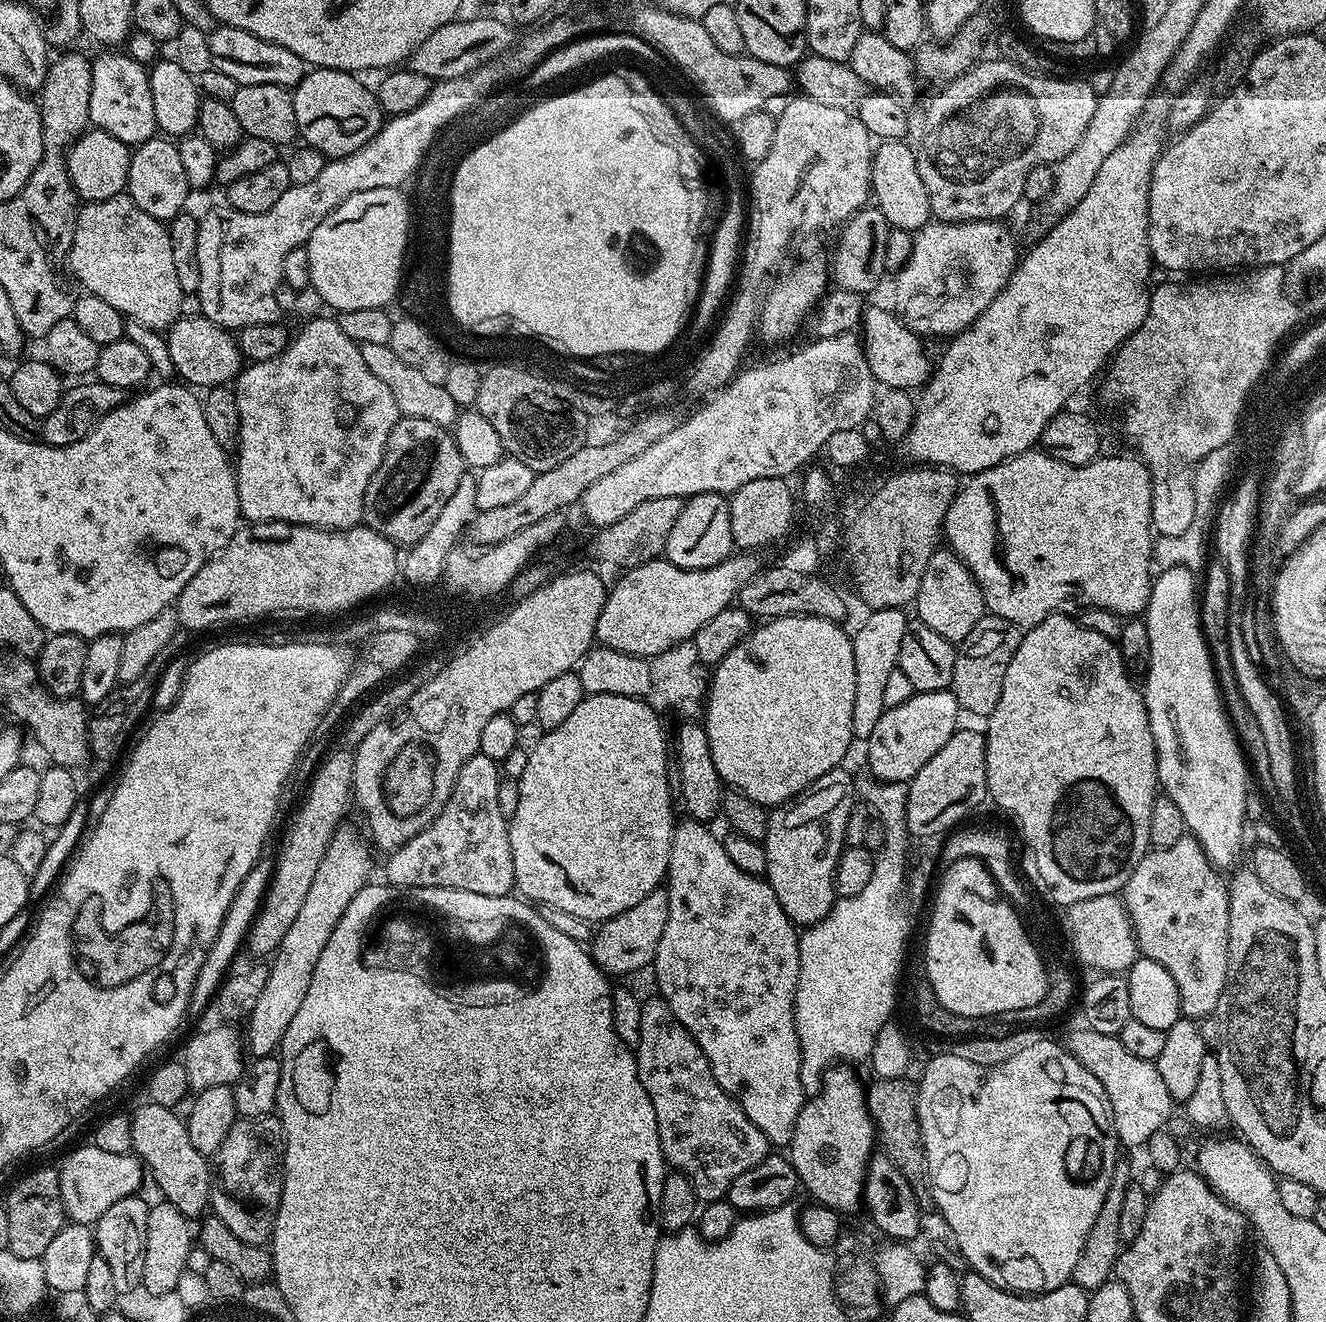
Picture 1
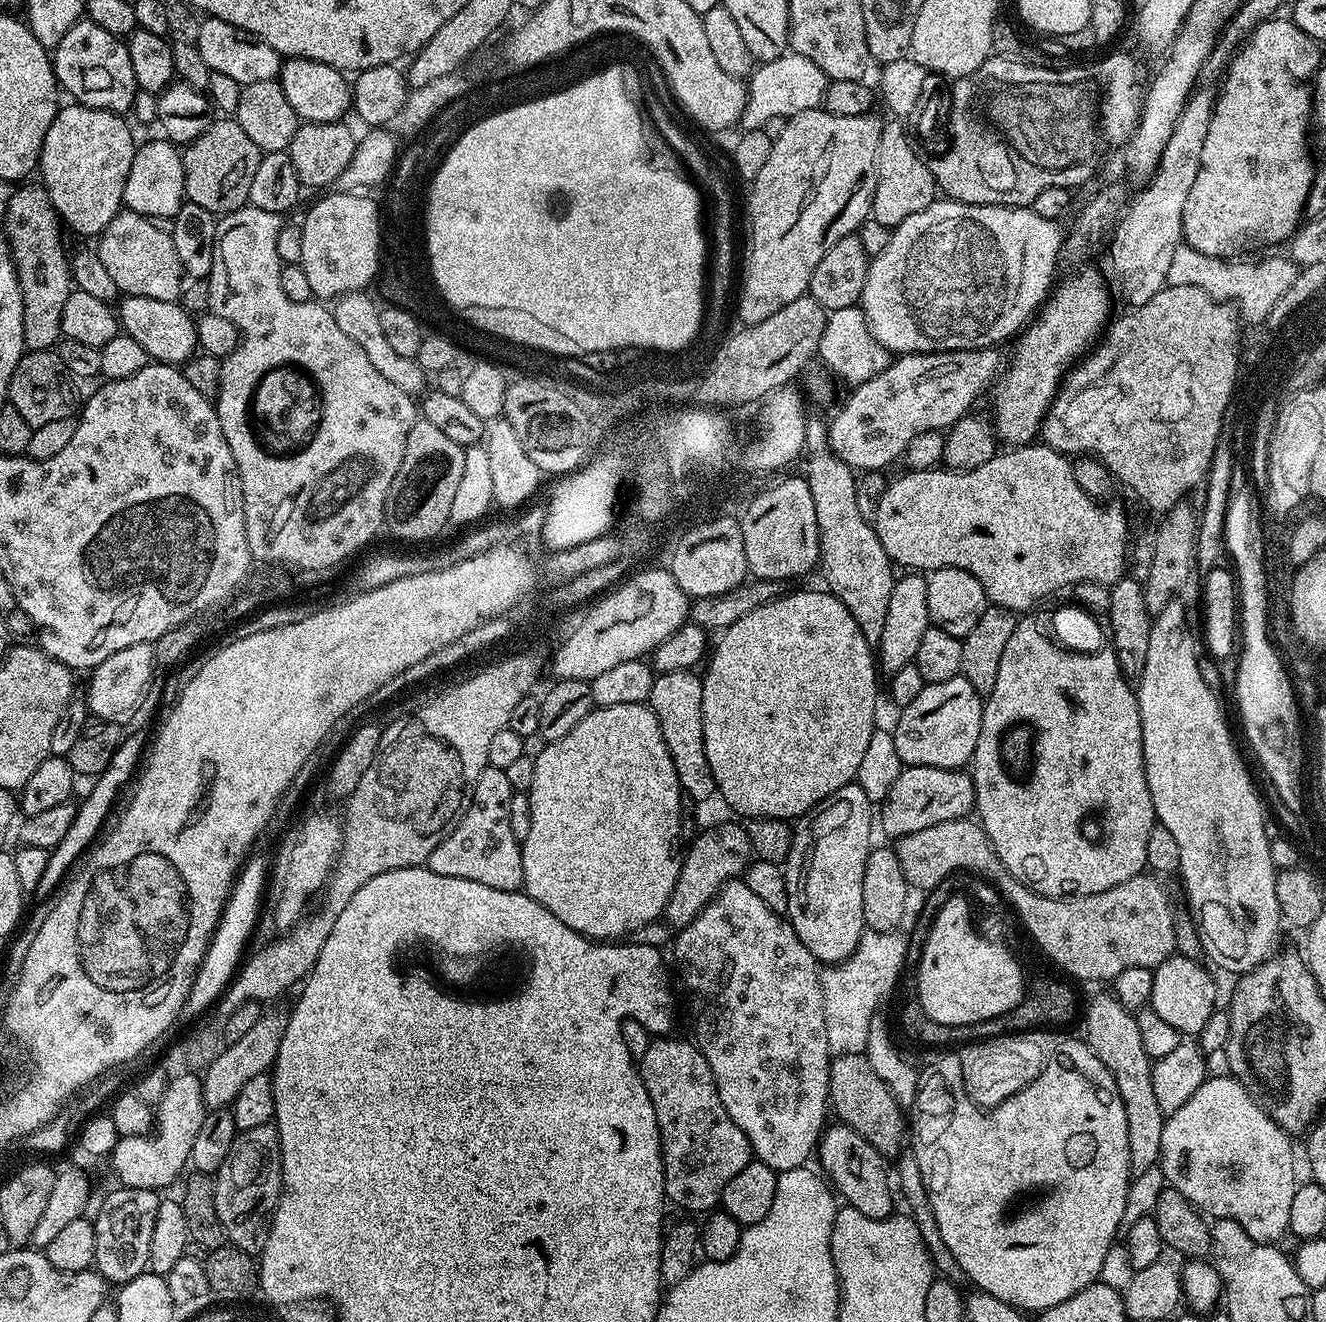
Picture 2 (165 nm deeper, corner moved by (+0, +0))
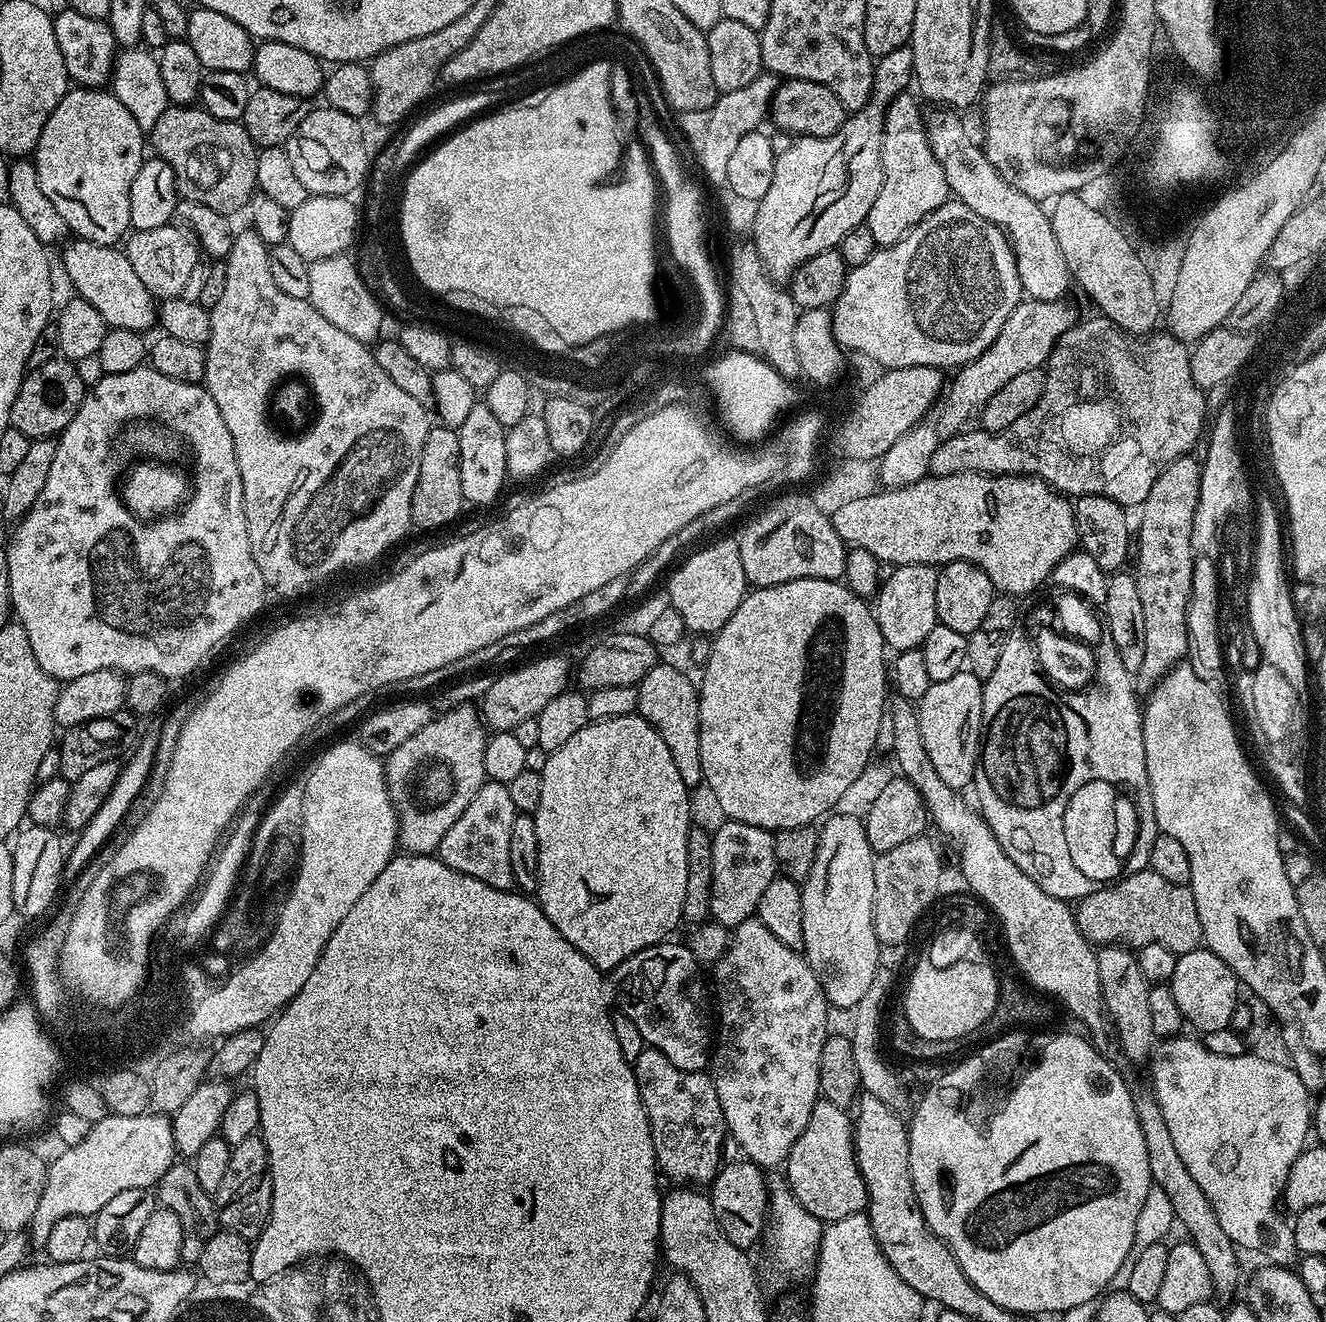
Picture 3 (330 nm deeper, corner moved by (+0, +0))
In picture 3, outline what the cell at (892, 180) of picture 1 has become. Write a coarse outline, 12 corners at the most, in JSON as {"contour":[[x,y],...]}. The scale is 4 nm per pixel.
{"contour":[[917,97],[884,116],[882,190],[866,221],[896,244],[950,200]]}

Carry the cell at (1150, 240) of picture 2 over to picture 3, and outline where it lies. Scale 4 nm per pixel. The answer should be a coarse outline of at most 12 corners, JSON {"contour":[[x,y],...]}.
{"contour":[[1021,299],[992,345],[878,460],[880,484],[929,475],[943,440],[1078,323],[1064,300]]}

